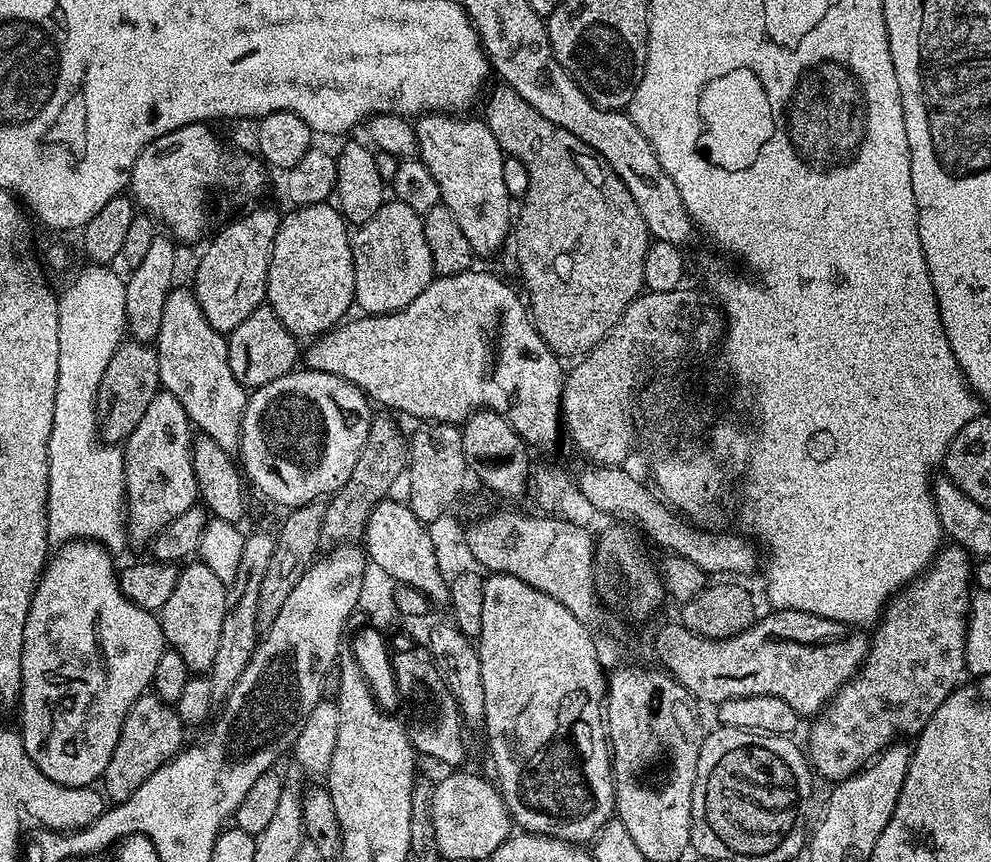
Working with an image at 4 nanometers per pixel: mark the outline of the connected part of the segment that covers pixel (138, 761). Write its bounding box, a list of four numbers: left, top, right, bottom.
[102,694,186,801]

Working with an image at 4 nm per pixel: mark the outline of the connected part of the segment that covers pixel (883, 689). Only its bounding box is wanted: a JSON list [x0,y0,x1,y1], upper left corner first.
[806,547,973,781]

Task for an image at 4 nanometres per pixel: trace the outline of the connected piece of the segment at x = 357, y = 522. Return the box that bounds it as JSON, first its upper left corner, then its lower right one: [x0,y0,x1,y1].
[320,415,409,550]

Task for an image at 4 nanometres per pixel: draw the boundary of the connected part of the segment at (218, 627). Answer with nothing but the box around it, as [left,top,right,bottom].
[158,562,229,674]

